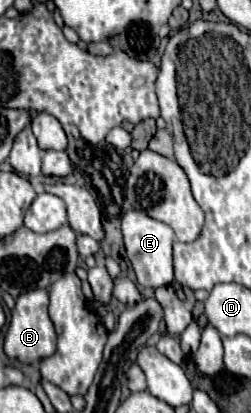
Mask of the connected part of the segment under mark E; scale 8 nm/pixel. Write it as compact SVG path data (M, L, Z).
M130 209L122 217L122 235L124 235L126 253L134 267L134 273L138 277L138 283L144 287L152 287L152 289L156 289L160 285L170 285L170 281L174 279L174 271L172 271L174 231L166 223L156 221L136 209Z

